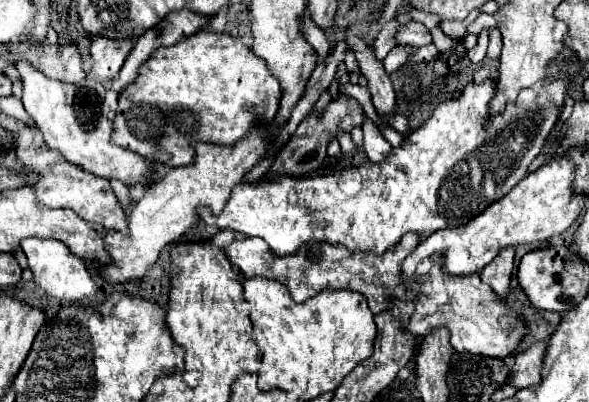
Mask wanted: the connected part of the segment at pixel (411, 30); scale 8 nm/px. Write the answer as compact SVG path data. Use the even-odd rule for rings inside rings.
M411 21L399 30L396 41L398 45L422 47L432 43L432 35L421 22Z

